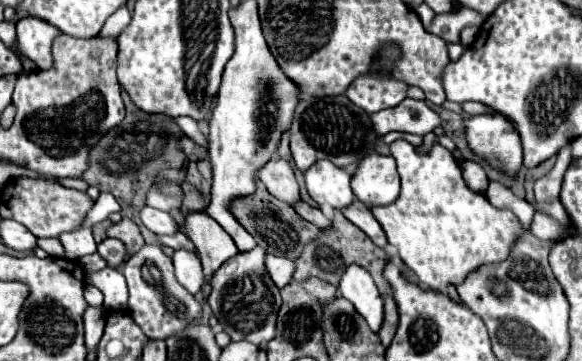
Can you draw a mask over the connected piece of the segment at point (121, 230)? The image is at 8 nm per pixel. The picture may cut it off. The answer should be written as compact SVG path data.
M123 218L119 224L113 224L113 226L107 230L107 236L119 238L119 240L125 244L125 248L127 248L129 254L141 250L143 244L145 244L139 226L137 226L131 218Z

